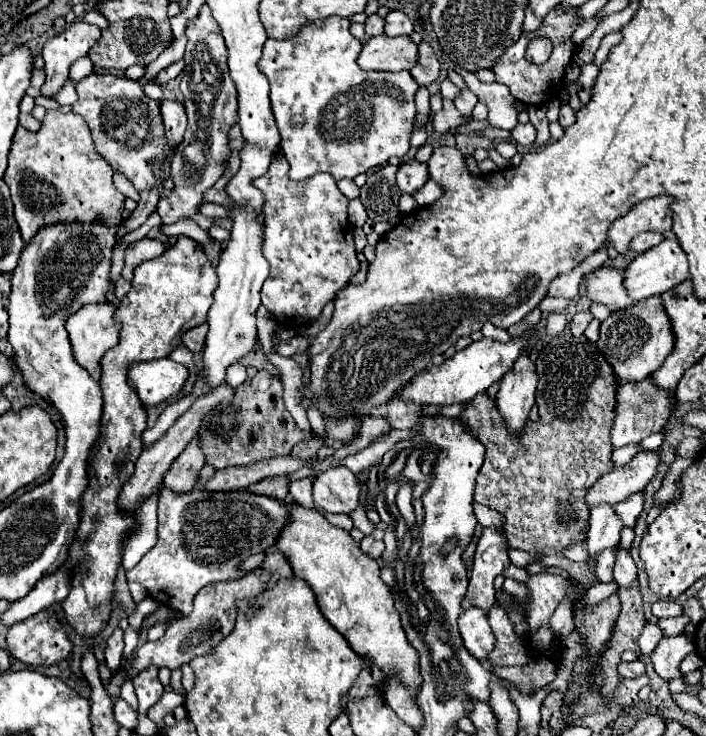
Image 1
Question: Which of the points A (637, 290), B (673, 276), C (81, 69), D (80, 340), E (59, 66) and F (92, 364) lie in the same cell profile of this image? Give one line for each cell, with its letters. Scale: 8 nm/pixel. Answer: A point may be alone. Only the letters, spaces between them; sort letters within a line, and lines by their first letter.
A B
C
D F
E

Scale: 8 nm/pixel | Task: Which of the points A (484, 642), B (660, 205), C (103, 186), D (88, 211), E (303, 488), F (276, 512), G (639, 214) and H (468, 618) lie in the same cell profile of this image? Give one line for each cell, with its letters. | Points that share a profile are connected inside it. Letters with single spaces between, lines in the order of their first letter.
A H
B G
C D
E
F

